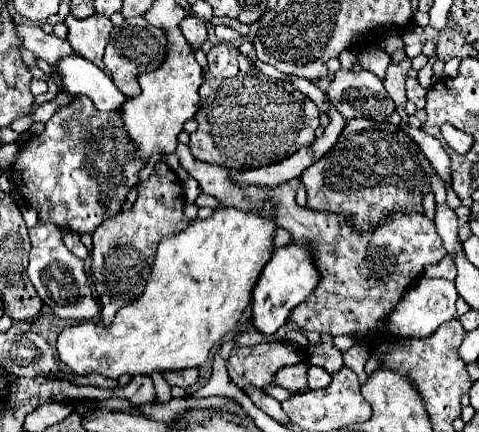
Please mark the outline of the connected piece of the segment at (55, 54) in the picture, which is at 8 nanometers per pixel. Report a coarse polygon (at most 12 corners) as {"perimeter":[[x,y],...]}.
{"perimeter":[[17,25],[25,49],[45,59],[57,79],[61,57],[75,55],[67,39],[47,35],[41,27]]}

